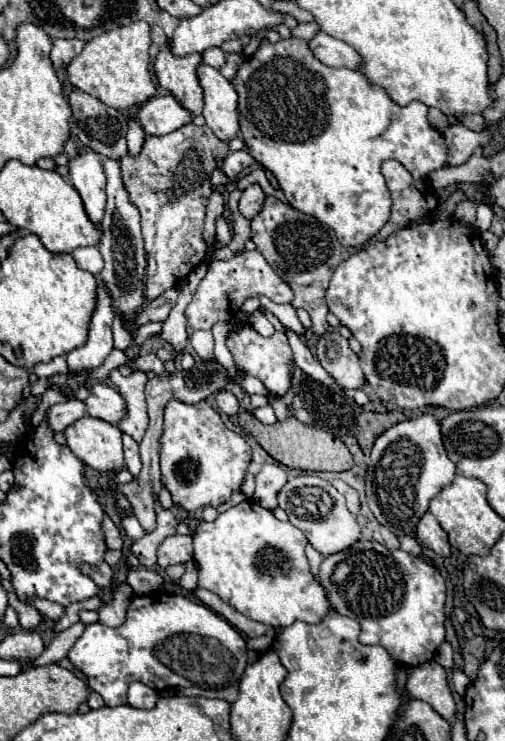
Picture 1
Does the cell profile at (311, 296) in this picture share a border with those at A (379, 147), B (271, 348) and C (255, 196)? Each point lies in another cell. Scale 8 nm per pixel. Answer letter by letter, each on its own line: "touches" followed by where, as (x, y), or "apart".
A: touches (325, 225)
B: apart
C: touches (259, 210)

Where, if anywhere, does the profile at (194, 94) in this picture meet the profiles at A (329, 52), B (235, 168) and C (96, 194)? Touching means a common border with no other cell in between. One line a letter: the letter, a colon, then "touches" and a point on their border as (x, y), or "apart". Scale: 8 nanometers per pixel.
A: apart
B: apart
C: apart

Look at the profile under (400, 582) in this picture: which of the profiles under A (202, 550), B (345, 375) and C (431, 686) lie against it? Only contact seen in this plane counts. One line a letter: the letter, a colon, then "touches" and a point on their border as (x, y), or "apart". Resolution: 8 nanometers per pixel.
A: touches (325, 594)
B: apart
C: touches (424, 662)

